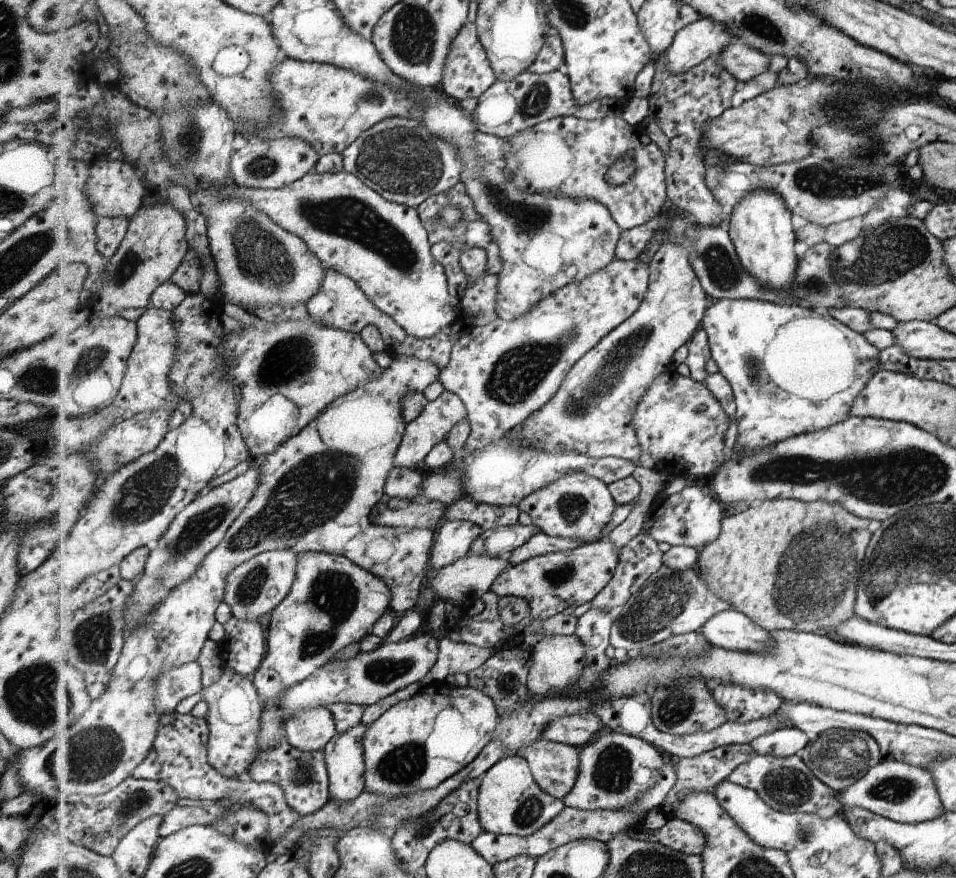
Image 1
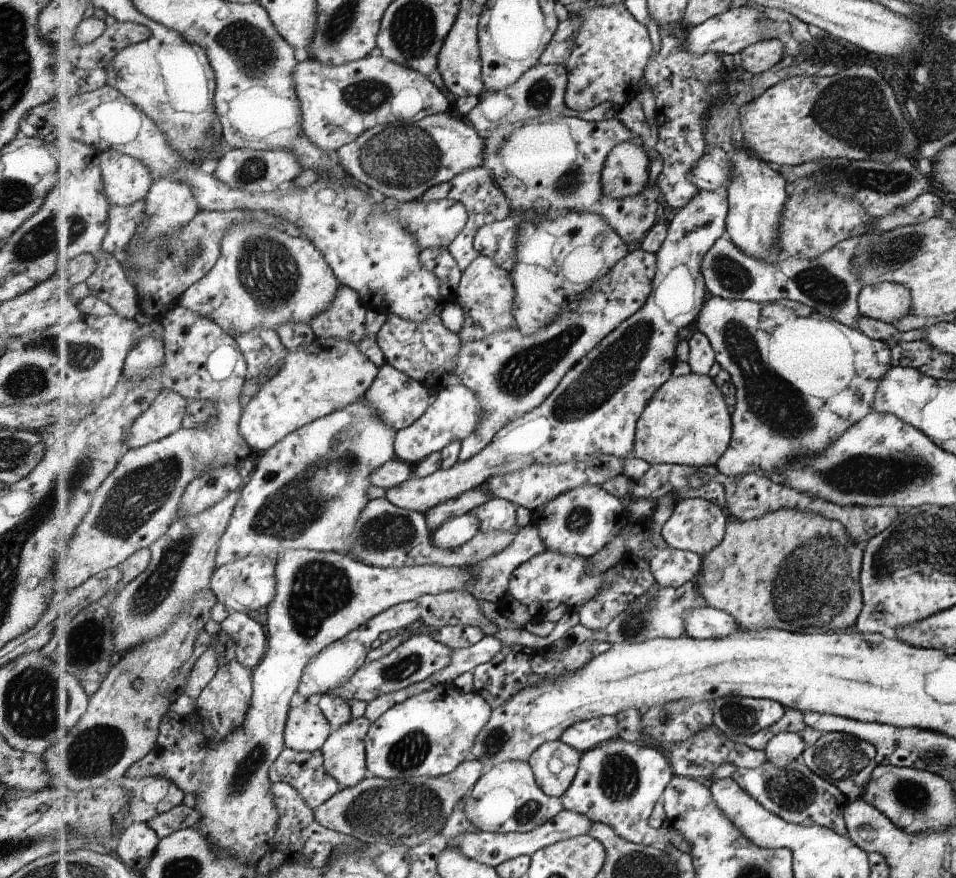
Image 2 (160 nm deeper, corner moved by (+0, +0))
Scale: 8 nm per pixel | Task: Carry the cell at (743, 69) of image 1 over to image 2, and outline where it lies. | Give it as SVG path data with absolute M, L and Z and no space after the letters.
M766 39L747 46L741 54L741 70L751 74L762 74L781 62L785 56L785 44L778 39Z

